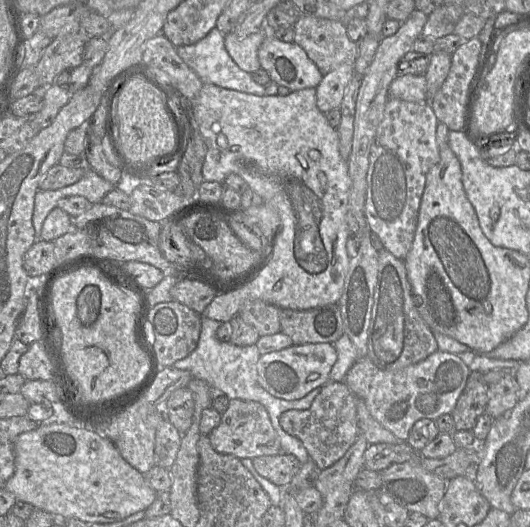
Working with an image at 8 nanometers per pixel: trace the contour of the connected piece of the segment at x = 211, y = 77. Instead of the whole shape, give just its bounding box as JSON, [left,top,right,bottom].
[176,27,266,96]

